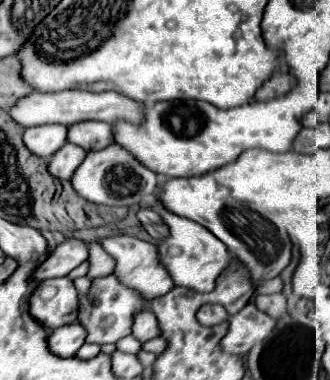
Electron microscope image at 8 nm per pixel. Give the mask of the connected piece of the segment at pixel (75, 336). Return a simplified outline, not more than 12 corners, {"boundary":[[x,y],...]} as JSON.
{"boundary":[[82,323],[50,333],[54,355],[74,357],[84,341]]}

